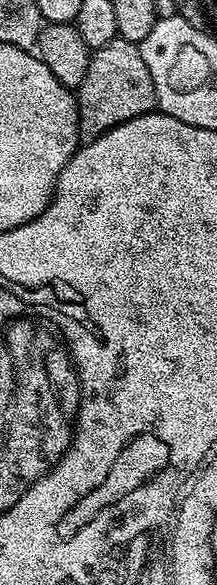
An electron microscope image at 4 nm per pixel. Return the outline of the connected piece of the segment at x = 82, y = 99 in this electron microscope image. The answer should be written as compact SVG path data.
M120 38L107 42L107 46L96 49L90 55L87 74L76 88L75 95L77 130L80 139L85 142L157 108L155 82L151 82L151 70L147 70L147 62L143 62L140 47Z

